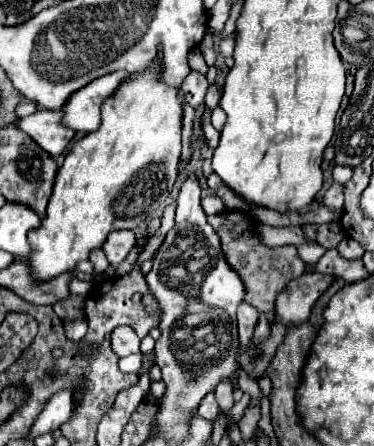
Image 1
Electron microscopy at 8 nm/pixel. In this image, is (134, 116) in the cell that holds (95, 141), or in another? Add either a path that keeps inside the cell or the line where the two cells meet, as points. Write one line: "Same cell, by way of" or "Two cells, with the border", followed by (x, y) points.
Same cell, by way of (114, 131)

